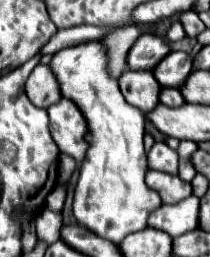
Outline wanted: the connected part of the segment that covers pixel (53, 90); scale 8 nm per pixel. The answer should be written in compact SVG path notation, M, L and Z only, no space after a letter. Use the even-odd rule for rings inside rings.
M36 65L26 81L26 95L28 99L42 109L48 109L56 101L60 101L60 87L54 79L48 65Z

